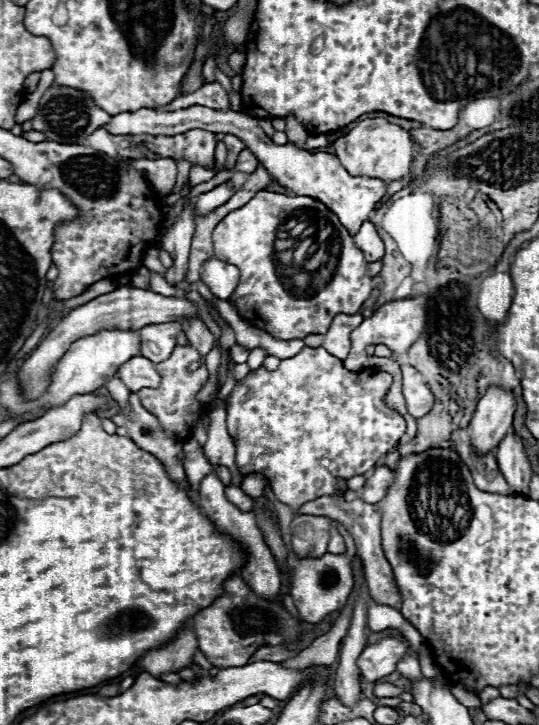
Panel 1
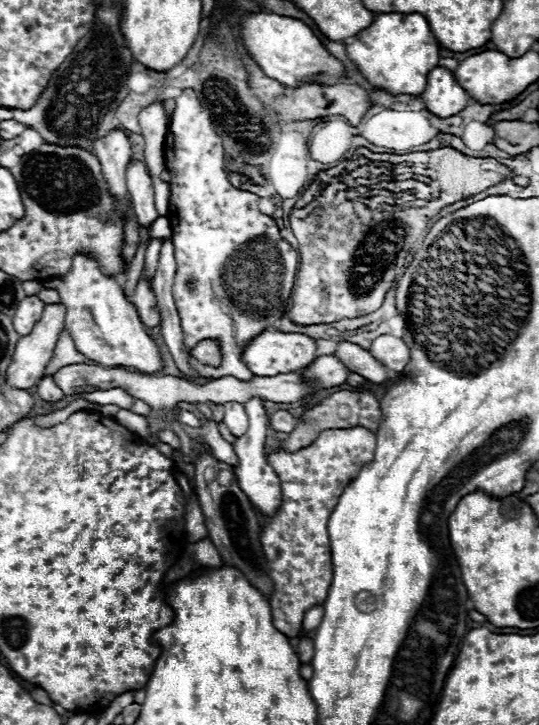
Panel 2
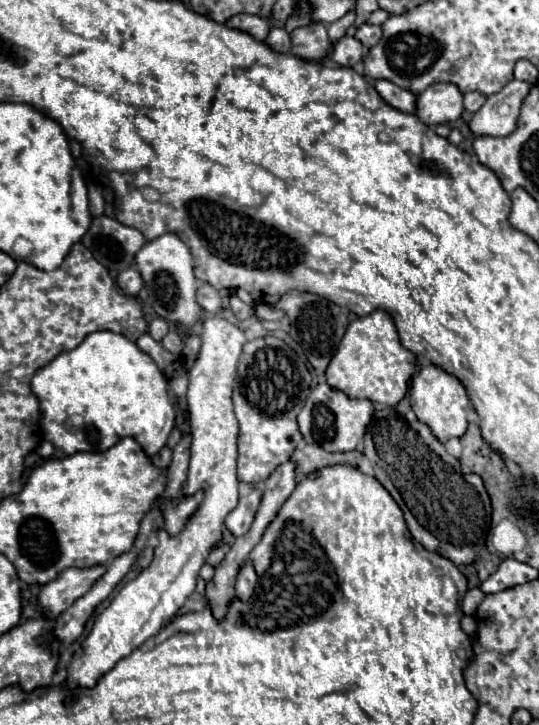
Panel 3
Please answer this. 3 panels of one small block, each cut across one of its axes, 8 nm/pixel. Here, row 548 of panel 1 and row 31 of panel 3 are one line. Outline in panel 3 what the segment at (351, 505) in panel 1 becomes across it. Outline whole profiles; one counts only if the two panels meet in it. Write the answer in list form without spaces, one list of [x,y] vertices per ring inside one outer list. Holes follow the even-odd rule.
[[[362,24],[356,30],[356,38],[366,46],[372,48],[380,38],[382,38],[382,28],[380,26],[372,26],[372,24]]]

